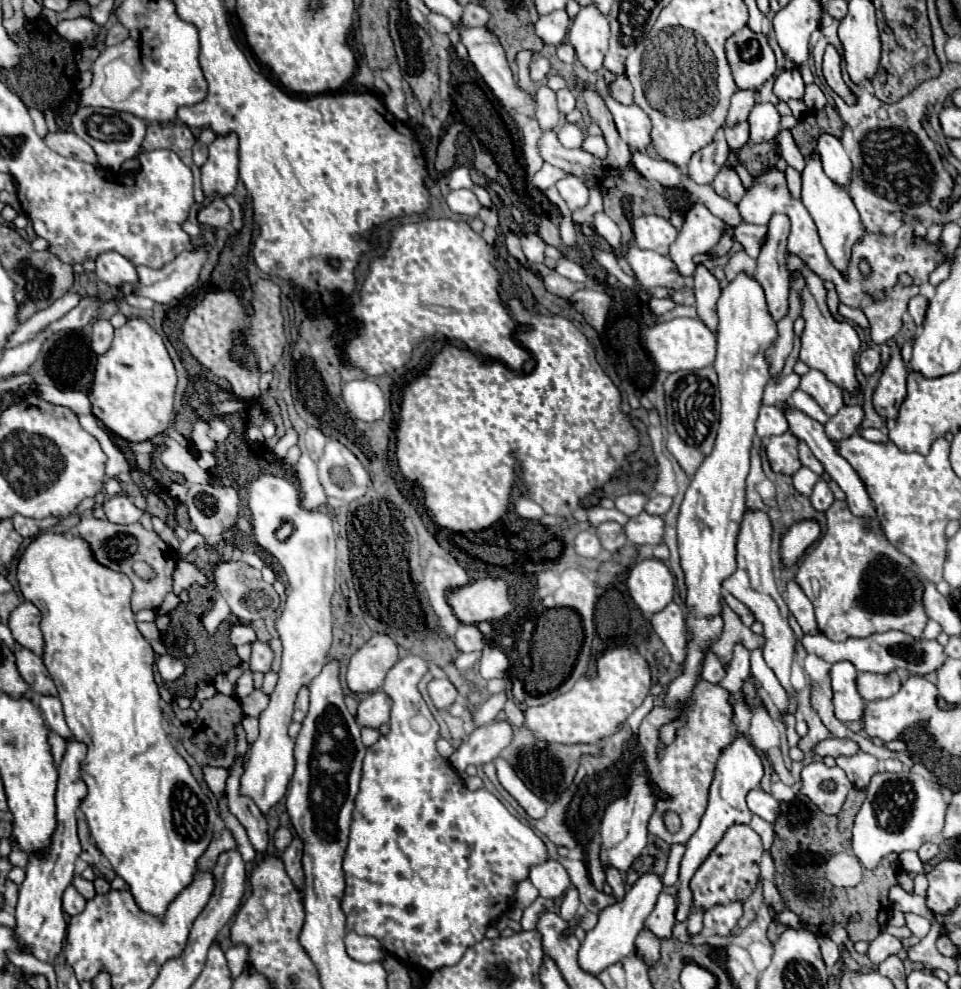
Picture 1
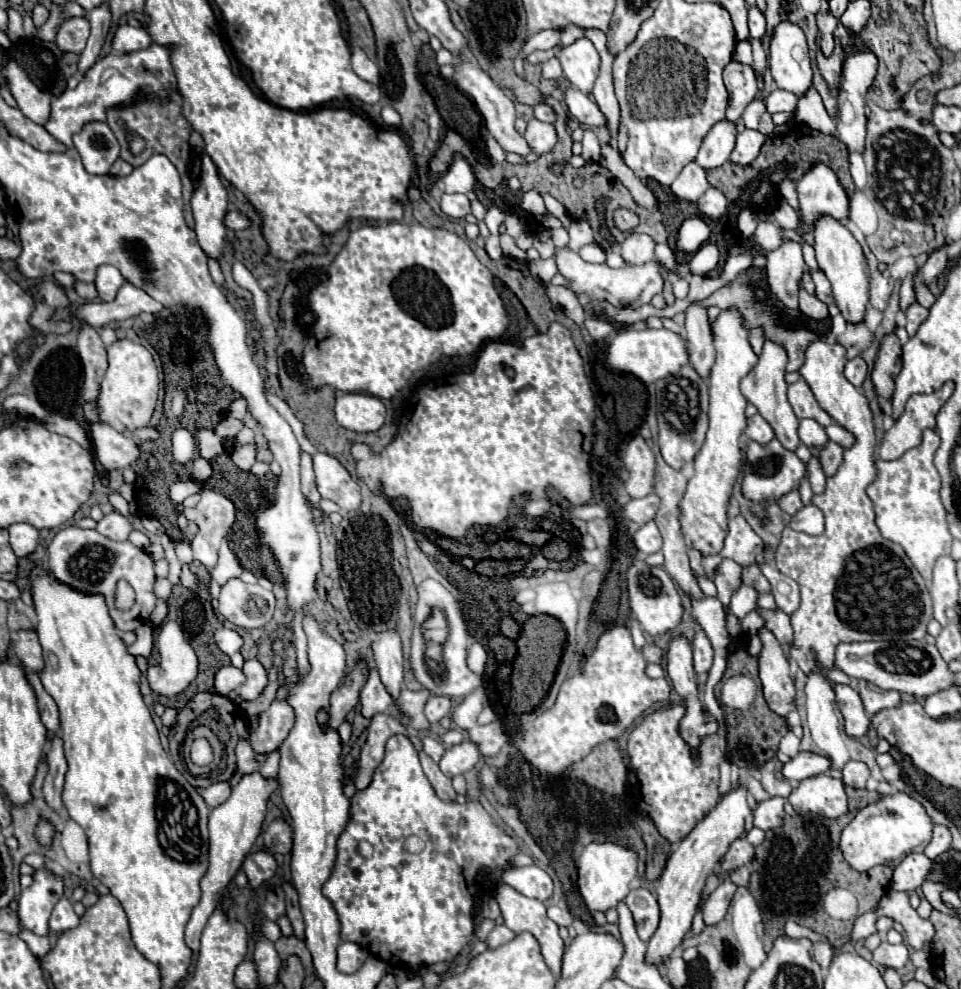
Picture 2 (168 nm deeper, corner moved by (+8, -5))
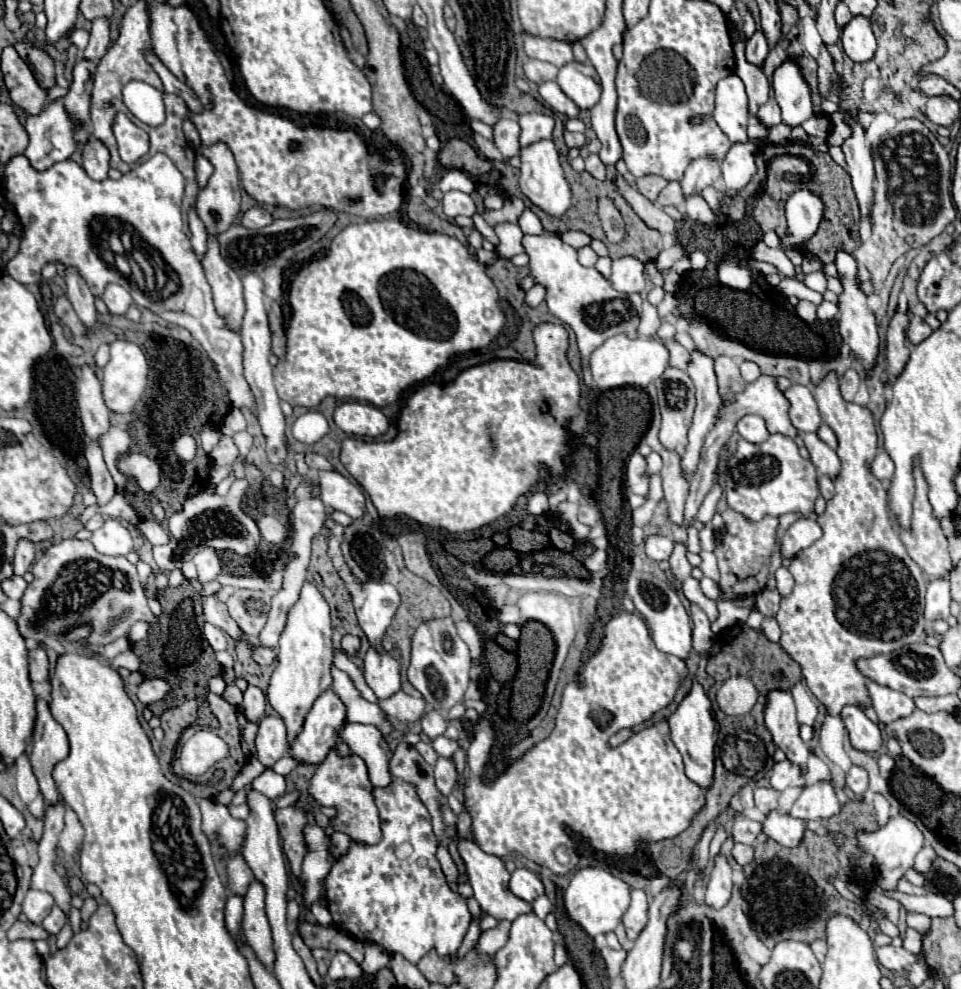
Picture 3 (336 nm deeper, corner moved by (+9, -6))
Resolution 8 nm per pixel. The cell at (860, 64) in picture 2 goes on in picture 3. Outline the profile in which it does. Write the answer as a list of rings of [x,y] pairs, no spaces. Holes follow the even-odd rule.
[[[848,117],[848,123],[852,125],[852,137],[844,141],[842,151],[846,155],[848,173],[852,177],[852,187],[856,191],[856,199],[860,203],[862,217],[872,217],[872,205],[874,205],[874,161],[872,153],[866,145],[864,129],[858,121]]]

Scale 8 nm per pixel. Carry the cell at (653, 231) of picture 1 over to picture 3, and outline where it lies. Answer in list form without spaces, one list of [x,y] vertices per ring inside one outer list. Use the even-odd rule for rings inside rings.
[[[620,257],[612,263],[610,283],[620,293],[644,293],[646,277],[644,277],[644,263],[634,257]]]

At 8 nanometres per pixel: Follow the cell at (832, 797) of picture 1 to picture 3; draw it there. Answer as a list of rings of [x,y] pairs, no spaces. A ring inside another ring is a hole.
[[[818,781],[810,787],[802,789],[802,795],[796,799],[790,815],[804,819],[804,821],[816,821],[816,819],[830,819],[840,813],[840,803],[836,797],[836,791],[830,783]]]

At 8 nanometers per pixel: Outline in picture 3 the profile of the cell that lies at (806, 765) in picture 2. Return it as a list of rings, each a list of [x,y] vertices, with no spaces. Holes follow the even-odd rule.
[[[790,761],[776,763],[770,773],[770,787],[776,791],[784,791],[788,787],[804,787],[804,777],[800,773],[800,767]]]

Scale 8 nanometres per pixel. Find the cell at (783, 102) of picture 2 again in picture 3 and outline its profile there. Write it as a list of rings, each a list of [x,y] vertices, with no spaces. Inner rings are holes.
[[[774,99],[766,101],[766,105],[762,105],[758,109],[758,121],[764,127],[774,127],[774,125],[780,123],[780,109],[778,109],[778,103]]]

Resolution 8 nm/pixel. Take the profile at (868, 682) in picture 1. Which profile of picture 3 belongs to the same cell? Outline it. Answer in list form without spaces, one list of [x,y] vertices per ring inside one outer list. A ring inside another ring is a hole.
[[[868,681],[868,693],[872,697],[872,707],[880,719],[880,723],[888,725],[896,719],[902,719],[902,717],[908,717],[916,705],[914,701],[904,695],[902,691],[894,691],[890,687],[884,687],[884,685],[878,685],[874,681]]]

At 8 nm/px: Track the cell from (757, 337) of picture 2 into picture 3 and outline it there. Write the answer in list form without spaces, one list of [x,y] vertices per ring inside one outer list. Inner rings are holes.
[[[752,361],[740,363],[740,373],[742,373],[742,377],[744,377],[746,383],[752,383],[752,381],[756,381],[756,379],[760,377],[760,369],[758,369],[756,363],[752,363]]]

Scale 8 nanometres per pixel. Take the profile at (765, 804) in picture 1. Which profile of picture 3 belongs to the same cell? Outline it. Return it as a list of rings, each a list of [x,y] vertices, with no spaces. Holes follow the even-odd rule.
[[[772,811],[770,815],[766,815],[764,821],[764,833],[774,839],[776,843],[784,845],[784,847],[794,847],[802,843],[802,837],[806,833],[806,821],[804,819],[794,819],[790,815],[780,815],[776,811]]]

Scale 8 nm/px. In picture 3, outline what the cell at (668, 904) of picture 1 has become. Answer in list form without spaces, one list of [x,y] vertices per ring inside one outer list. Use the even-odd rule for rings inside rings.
[[[632,889],[632,903],[628,907],[628,911],[622,917],[622,923],[626,927],[626,935],[628,939],[636,939],[638,933],[644,929],[648,917],[648,899],[646,893],[642,889]]]

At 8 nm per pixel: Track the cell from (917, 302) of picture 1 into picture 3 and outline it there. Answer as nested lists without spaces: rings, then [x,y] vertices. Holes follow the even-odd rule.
[[[910,315],[910,327],[908,327],[906,335],[908,335],[908,339],[910,339],[912,345],[922,343],[930,333],[932,333],[932,329],[930,329],[930,325],[928,325],[922,317],[918,317],[918,315]]]

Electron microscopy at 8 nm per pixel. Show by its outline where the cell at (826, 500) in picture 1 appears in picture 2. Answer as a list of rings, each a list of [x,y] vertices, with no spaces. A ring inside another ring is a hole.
[[[807,504],[791,518],[789,526],[797,532],[817,536],[823,532],[823,512],[819,512],[819,508],[815,508],[815,504]]]

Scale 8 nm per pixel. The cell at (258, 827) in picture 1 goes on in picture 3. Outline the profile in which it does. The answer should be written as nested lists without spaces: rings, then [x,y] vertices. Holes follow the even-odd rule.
[[[254,881],[244,897],[244,919],[242,931],[248,945],[256,951],[262,965],[272,971],[274,967],[274,949],[272,949],[272,933],[264,911],[264,887]]]

